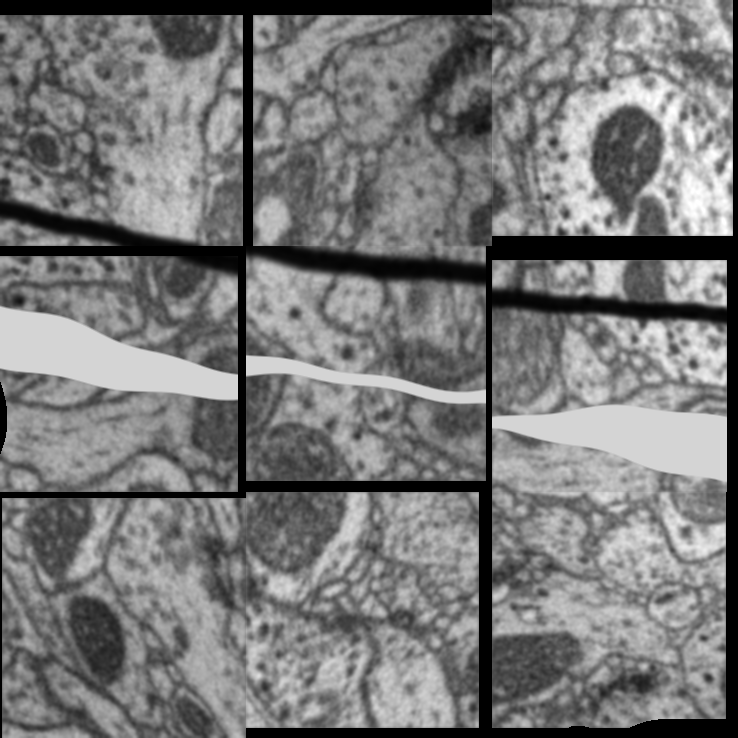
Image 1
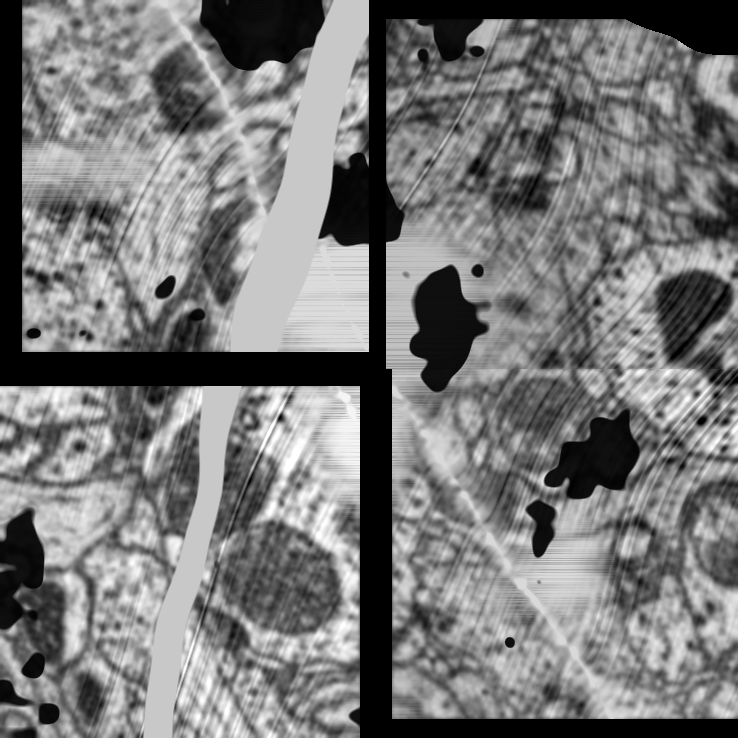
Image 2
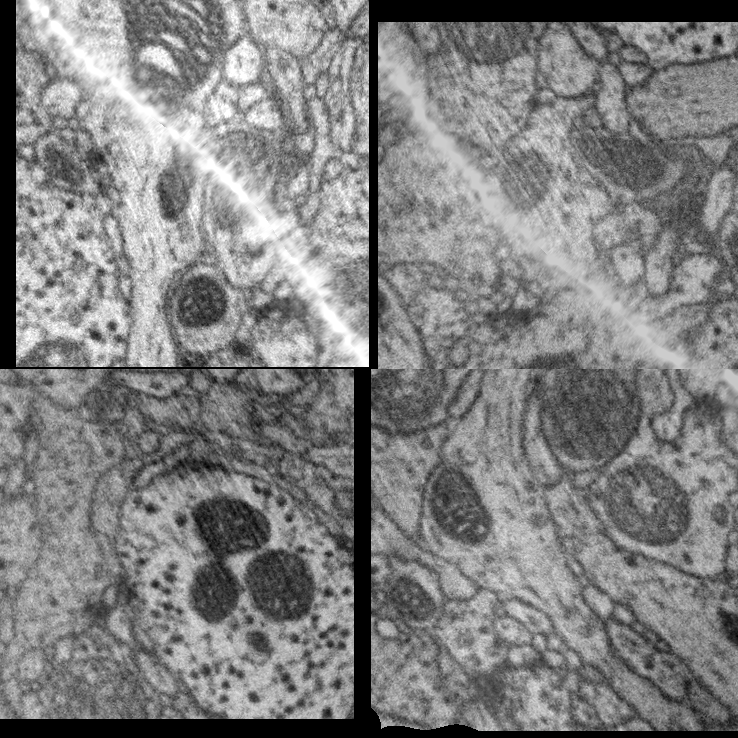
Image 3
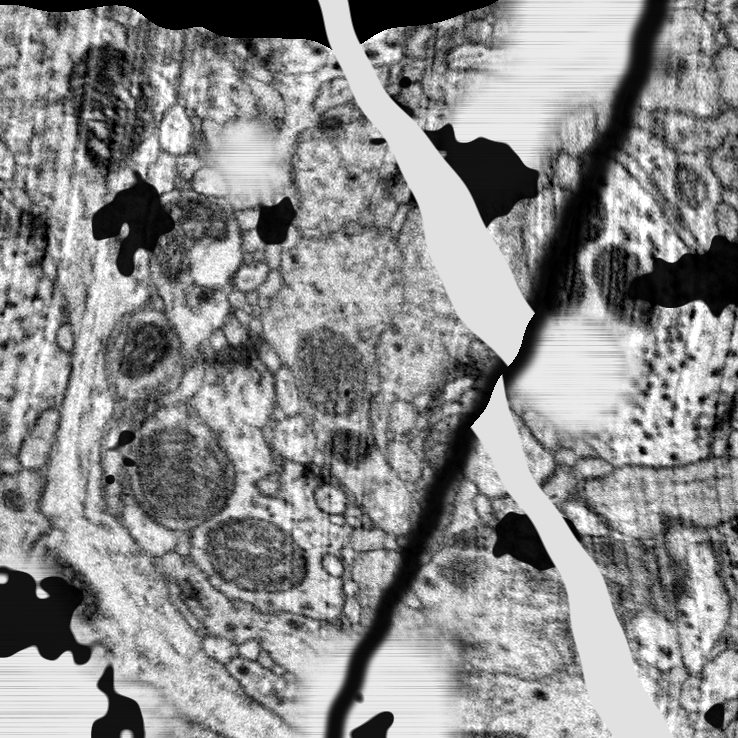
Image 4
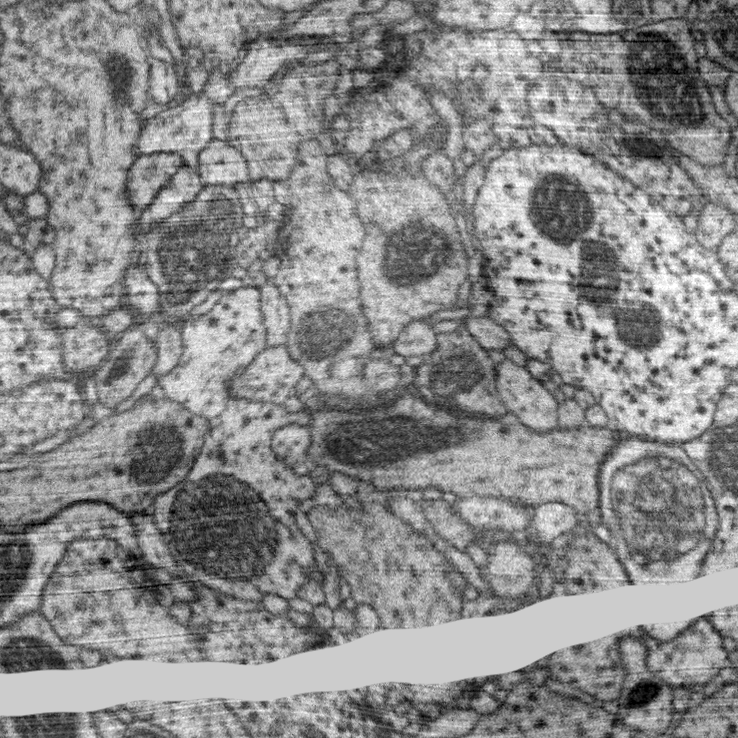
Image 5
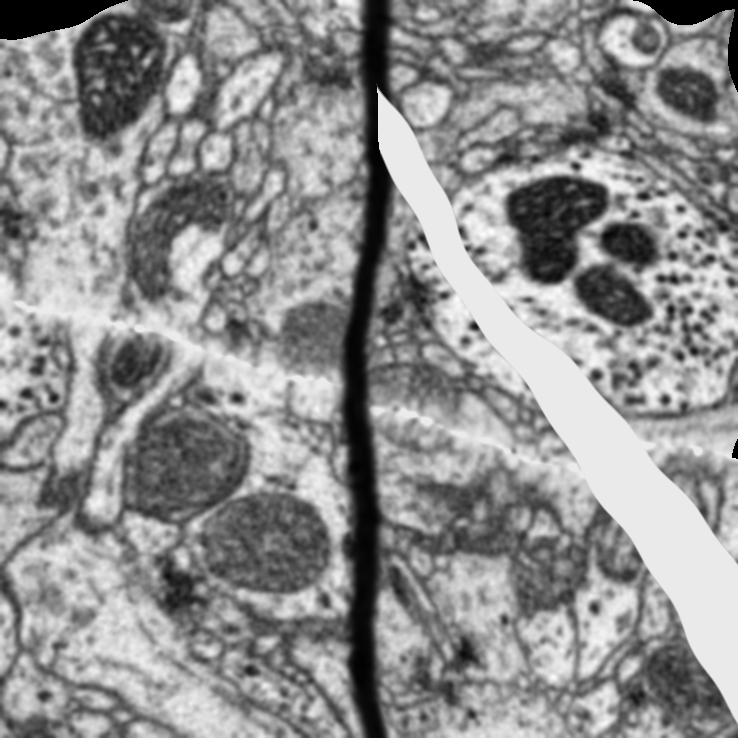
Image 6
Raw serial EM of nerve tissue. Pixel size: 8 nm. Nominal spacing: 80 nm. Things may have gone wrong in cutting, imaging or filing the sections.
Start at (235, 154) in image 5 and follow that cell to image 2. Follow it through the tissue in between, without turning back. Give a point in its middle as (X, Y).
(346, 147)

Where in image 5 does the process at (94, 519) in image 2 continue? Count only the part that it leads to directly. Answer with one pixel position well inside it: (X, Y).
(131, 458)

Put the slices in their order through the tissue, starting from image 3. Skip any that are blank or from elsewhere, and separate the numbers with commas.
3, 4, 6, 2, 1, 5

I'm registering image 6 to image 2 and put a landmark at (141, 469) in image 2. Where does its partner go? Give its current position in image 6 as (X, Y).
(97, 453)

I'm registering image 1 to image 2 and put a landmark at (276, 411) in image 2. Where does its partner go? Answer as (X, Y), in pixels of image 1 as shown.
(283, 291)

